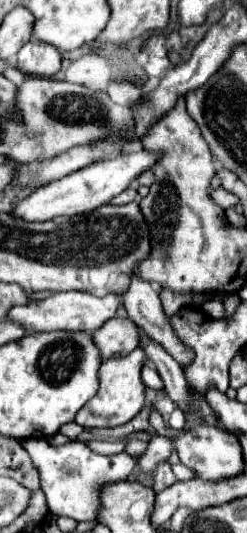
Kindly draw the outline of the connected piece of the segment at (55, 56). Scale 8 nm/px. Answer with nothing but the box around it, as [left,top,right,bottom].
[16,41,62,77]

